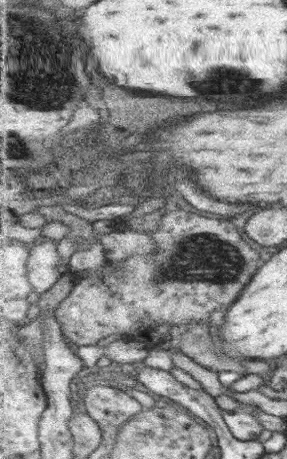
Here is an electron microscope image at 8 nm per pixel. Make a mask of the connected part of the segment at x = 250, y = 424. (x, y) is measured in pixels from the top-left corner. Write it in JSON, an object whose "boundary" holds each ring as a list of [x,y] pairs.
{"boundary":[[[239,399],[239,403],[245,407],[239,407],[235,411],[223,411],[223,418],[228,424],[228,428],[236,439],[239,440],[259,440],[259,436],[263,434],[263,430],[266,428],[262,422],[258,422],[255,418],[254,409],[261,411],[258,406],[252,406],[250,403],[242,402]]]}

